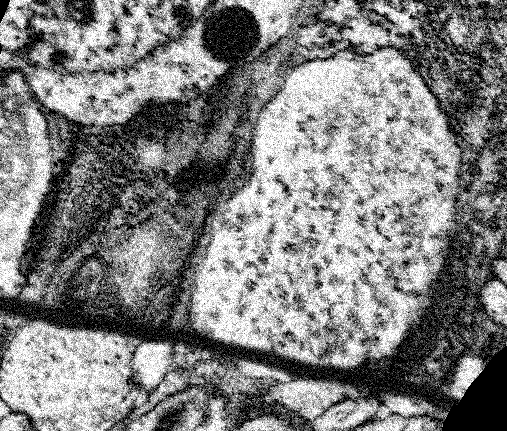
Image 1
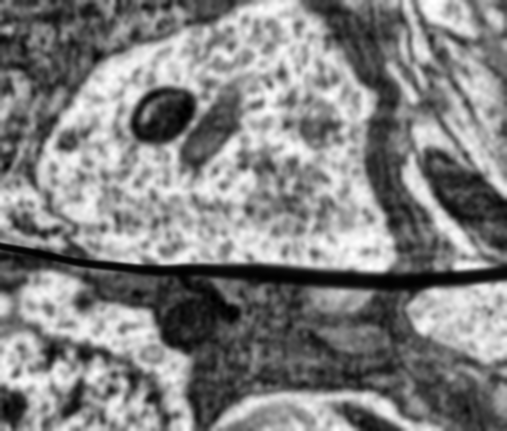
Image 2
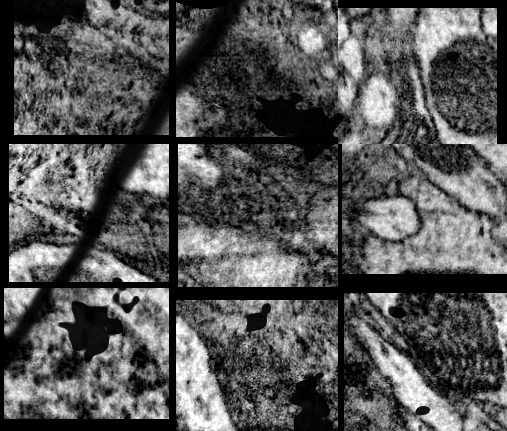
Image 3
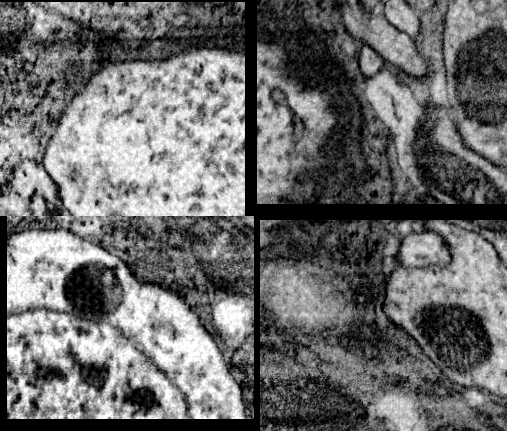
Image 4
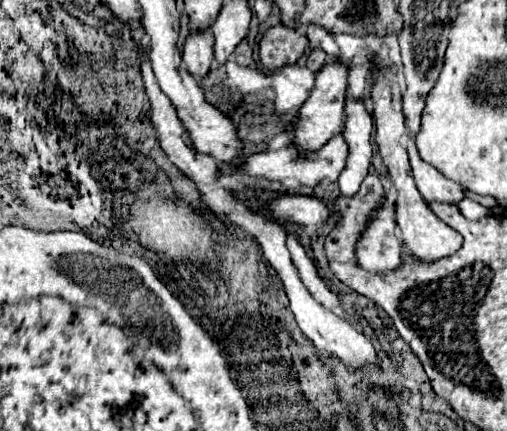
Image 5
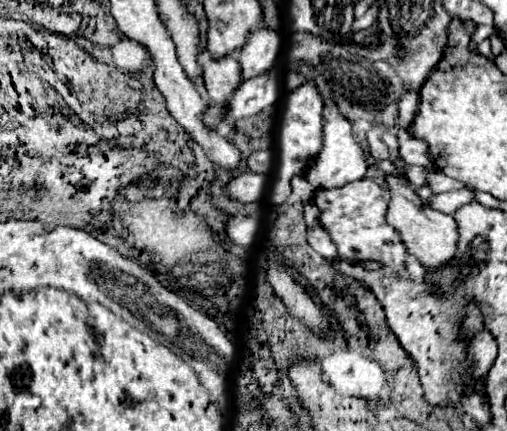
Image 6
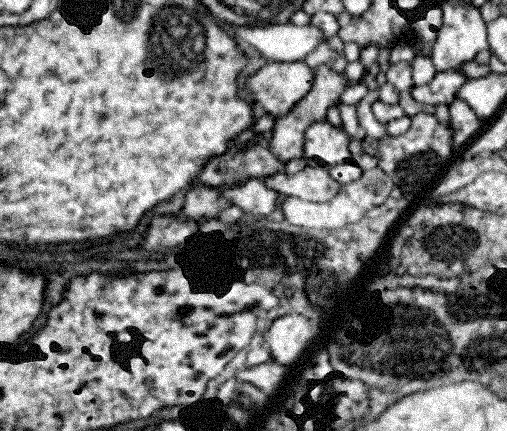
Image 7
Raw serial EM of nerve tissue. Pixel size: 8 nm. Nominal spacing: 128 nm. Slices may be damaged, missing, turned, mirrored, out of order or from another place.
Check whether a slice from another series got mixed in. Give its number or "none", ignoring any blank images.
7

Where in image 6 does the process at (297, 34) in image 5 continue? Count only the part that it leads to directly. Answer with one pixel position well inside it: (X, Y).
(360, 94)

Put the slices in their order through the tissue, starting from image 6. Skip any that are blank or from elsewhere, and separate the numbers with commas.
6, 5, 3, 4, 1, 2

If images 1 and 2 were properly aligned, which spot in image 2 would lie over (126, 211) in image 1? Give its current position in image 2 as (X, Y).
(285, 315)

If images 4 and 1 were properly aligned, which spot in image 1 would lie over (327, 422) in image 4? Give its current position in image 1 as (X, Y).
(36, 220)

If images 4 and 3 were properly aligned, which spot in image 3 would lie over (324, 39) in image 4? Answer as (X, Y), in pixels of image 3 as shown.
(314, 29)

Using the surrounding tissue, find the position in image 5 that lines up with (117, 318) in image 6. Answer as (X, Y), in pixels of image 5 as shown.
(106, 318)

